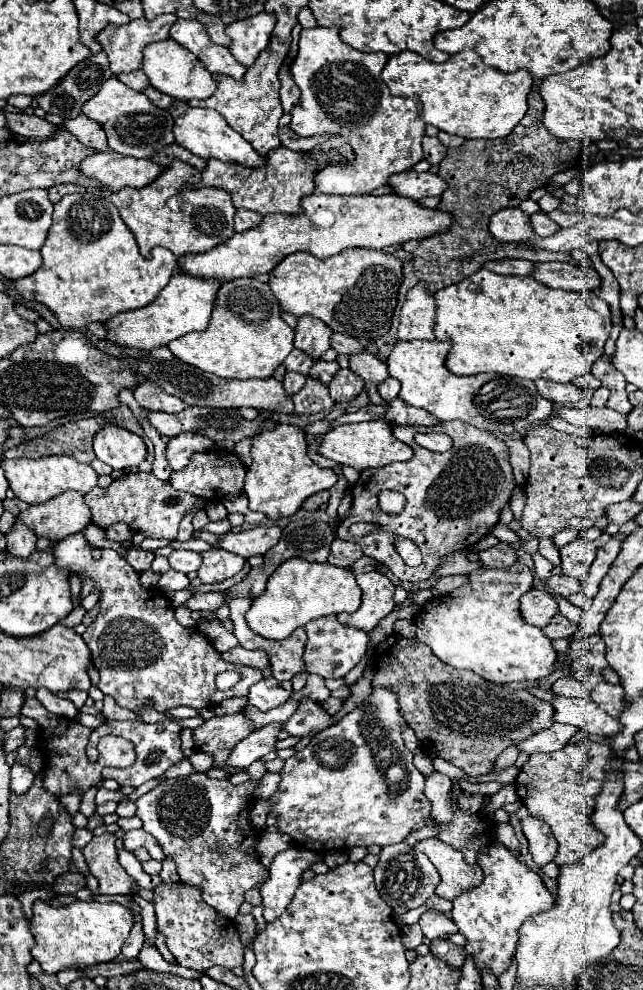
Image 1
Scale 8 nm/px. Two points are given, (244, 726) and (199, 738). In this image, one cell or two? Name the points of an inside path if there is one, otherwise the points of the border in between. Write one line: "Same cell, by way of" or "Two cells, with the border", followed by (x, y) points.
Same cell, by way of (218, 733)

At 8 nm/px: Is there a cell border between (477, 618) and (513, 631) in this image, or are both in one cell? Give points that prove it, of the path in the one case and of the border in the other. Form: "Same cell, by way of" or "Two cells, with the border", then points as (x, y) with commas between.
Same cell, by way of (494, 631)

